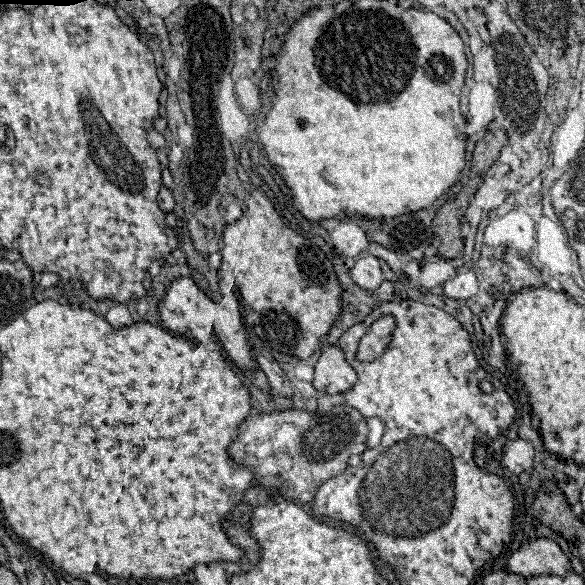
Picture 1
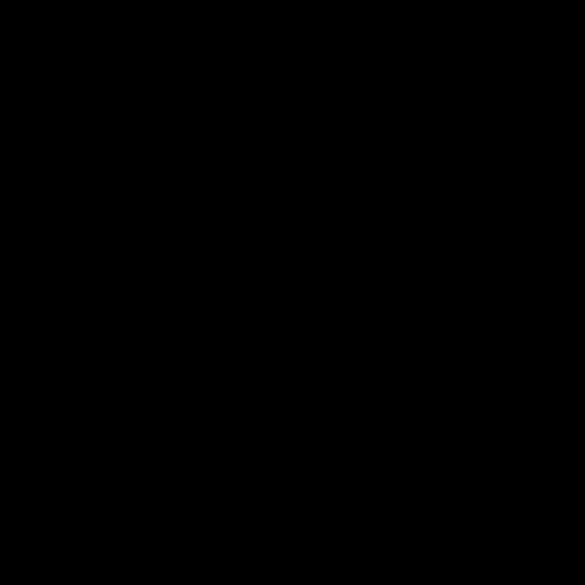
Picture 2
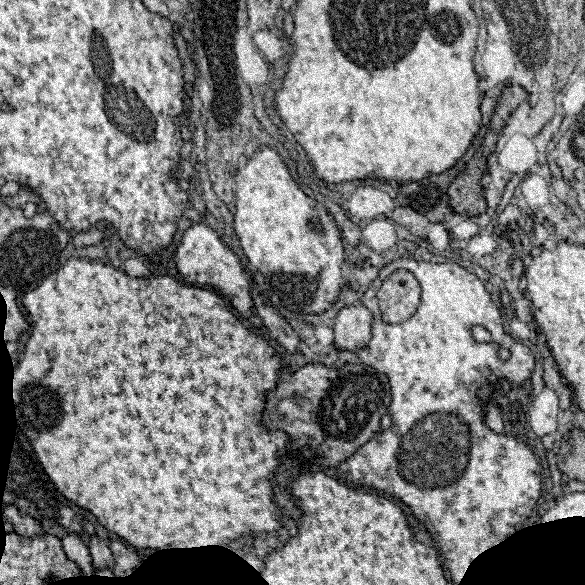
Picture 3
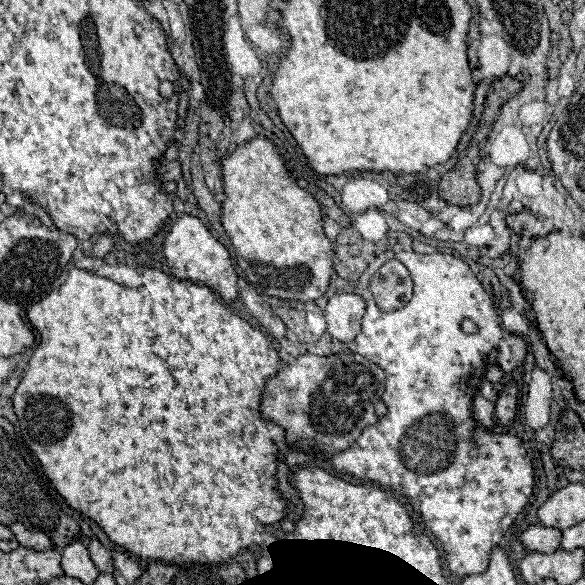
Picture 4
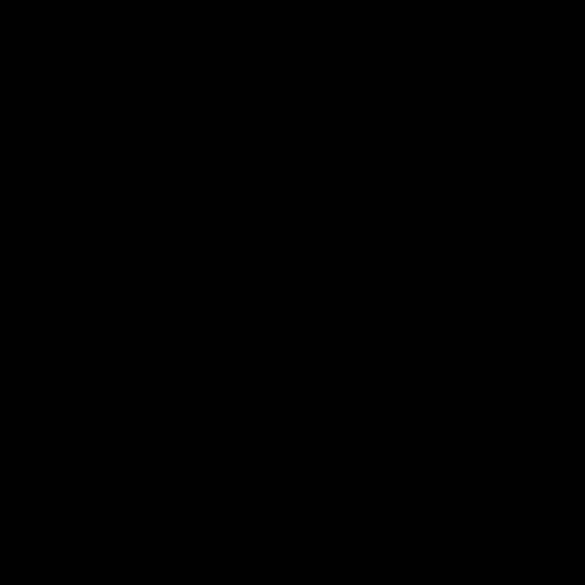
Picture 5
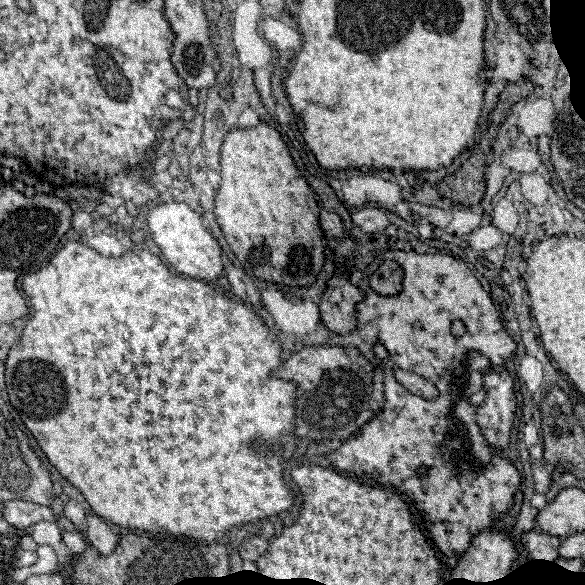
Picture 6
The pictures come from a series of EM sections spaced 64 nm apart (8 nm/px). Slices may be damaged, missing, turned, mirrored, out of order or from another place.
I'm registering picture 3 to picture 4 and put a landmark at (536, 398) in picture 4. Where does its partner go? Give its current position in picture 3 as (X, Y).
(543, 405)

